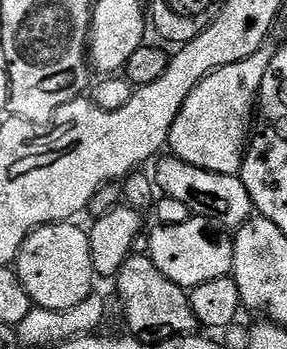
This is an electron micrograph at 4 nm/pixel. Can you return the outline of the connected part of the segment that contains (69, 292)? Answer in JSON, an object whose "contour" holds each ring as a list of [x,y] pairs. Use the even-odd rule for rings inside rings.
{"contour":[[[69,222],[44,224],[30,232],[18,251],[16,271],[20,282],[24,282],[24,290],[28,290],[30,301],[40,308],[72,310],[72,306],[80,306],[80,302],[84,302],[84,298],[88,298],[95,291],[96,273],[92,266],[89,235]]]}

